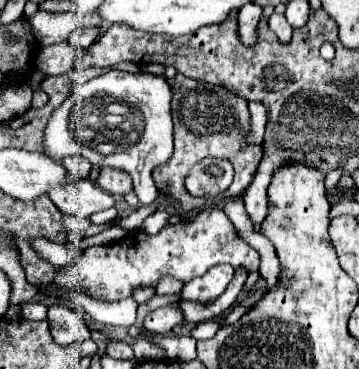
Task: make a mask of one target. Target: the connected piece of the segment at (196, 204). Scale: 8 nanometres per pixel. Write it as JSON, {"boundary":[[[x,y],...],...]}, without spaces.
{"boundary":[[[176,74],[174,80],[168,80],[174,88],[172,98],[172,118],[174,118],[174,154],[172,160],[154,170],[154,182],[160,194],[172,196],[182,202],[184,210],[200,210],[210,204],[216,204],[218,198],[198,198],[192,196],[186,188],[186,176],[192,166],[210,158],[210,160],[228,160],[234,166],[234,180],[226,190],[226,198],[242,194],[254,180],[256,168],[264,156],[262,146],[244,146],[244,134],[252,130],[248,102],[240,96],[234,96],[230,90],[222,86],[214,86],[208,82],[192,80],[182,74]]]}

